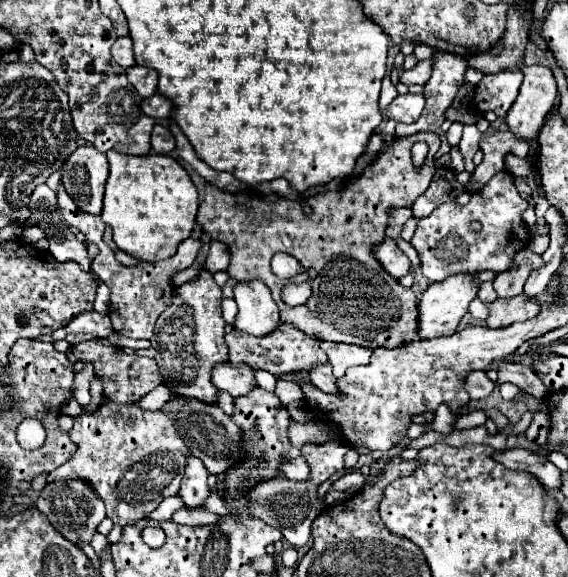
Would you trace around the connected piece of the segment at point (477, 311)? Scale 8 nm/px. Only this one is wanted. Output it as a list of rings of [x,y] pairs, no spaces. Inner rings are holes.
[[[476,297],[469,306],[469,312],[471,315],[478,320],[485,321],[489,316],[489,310],[486,305],[478,298]]]

